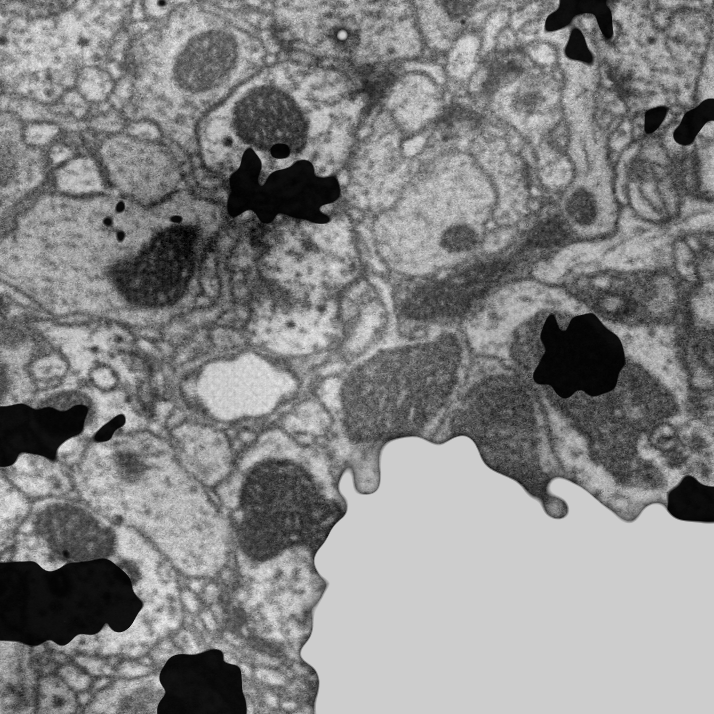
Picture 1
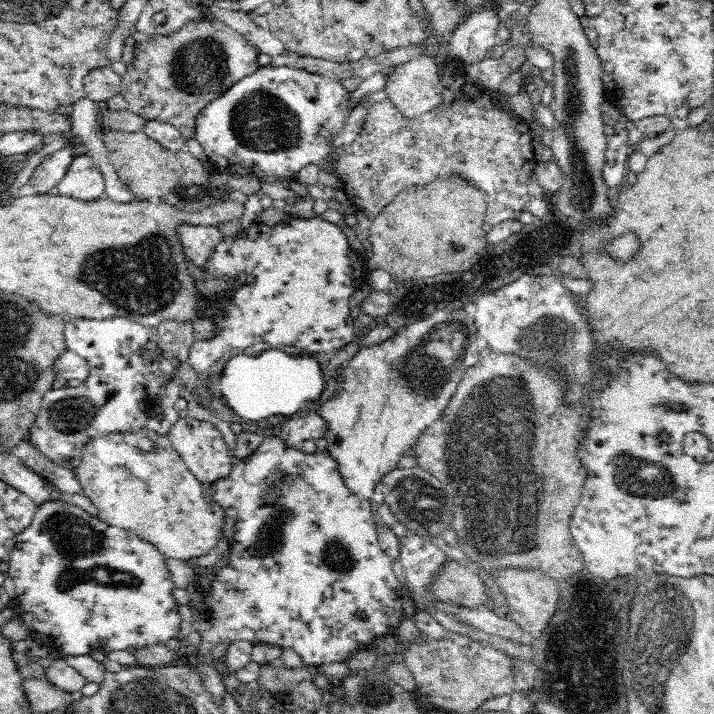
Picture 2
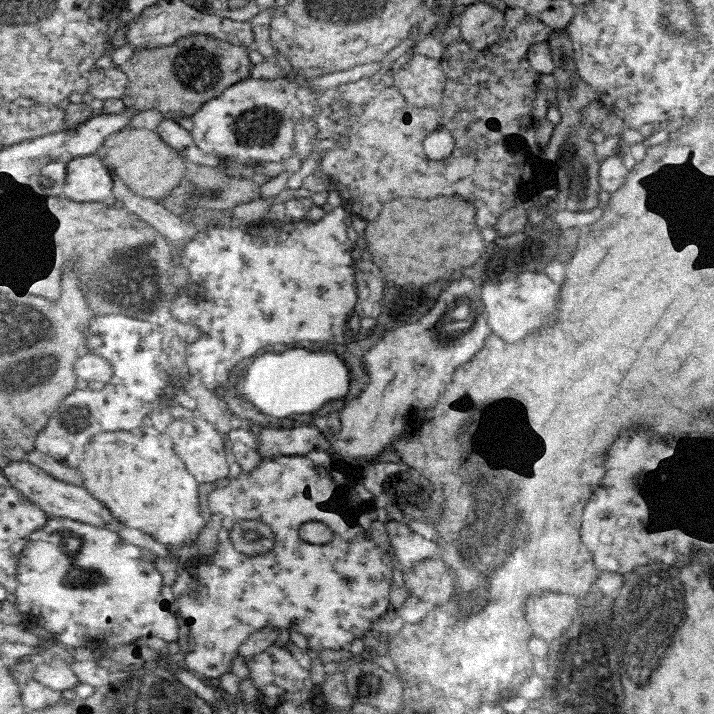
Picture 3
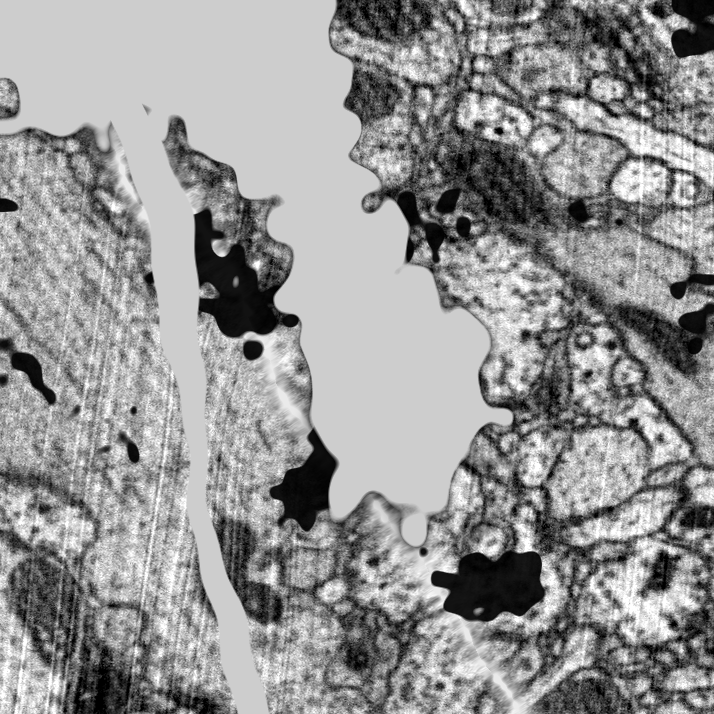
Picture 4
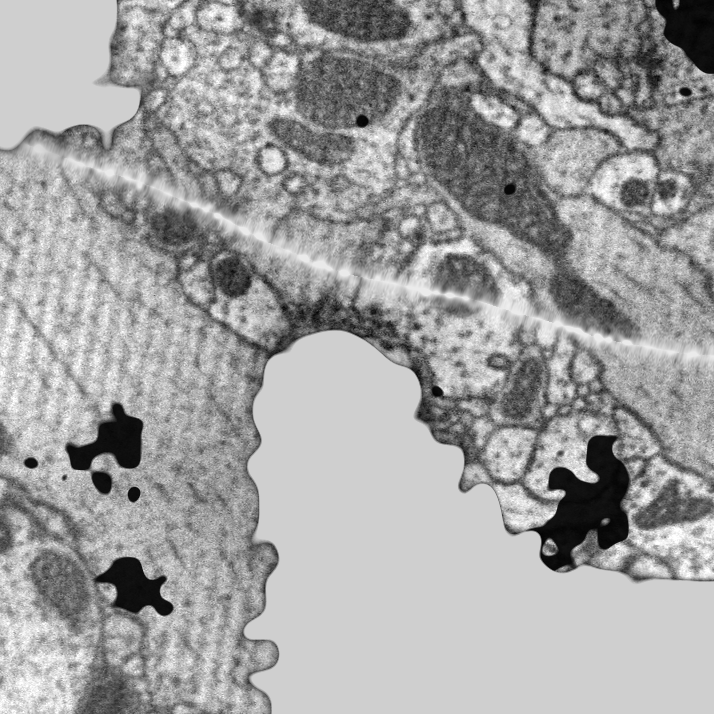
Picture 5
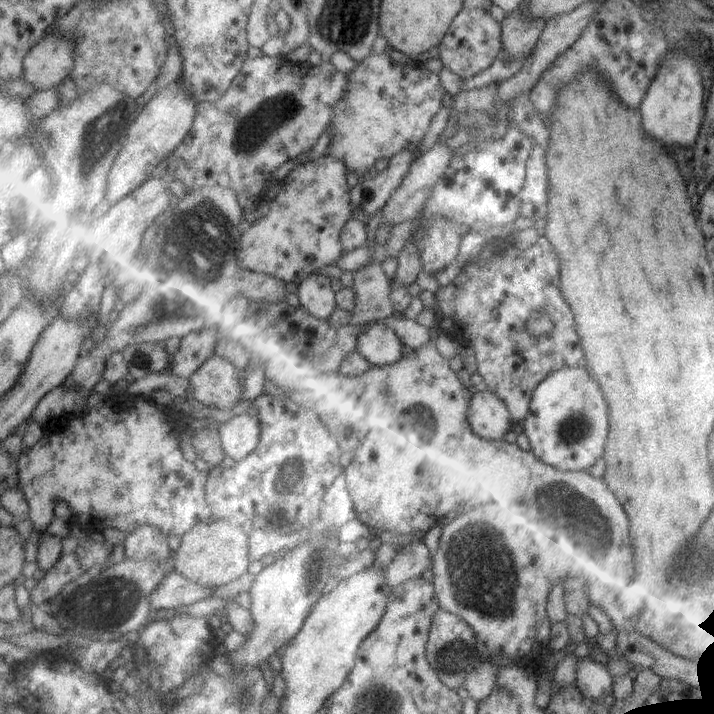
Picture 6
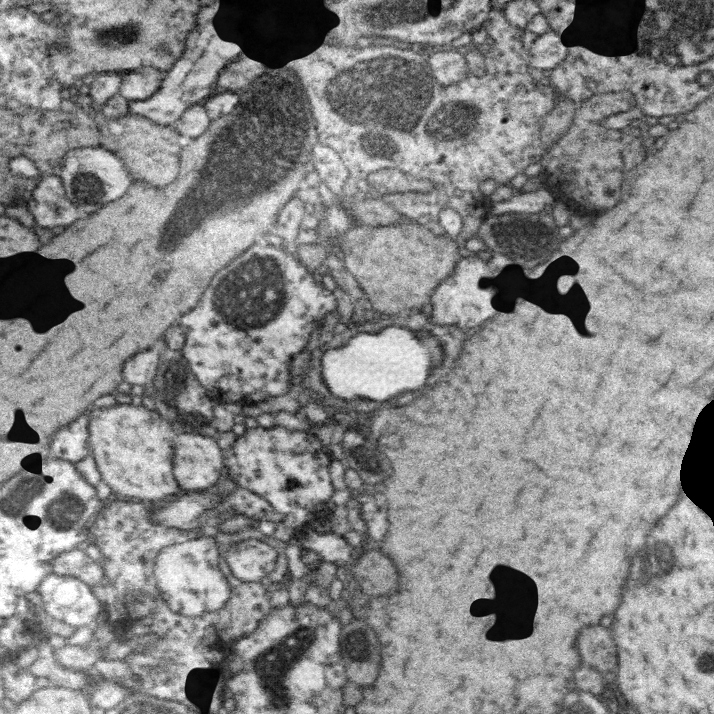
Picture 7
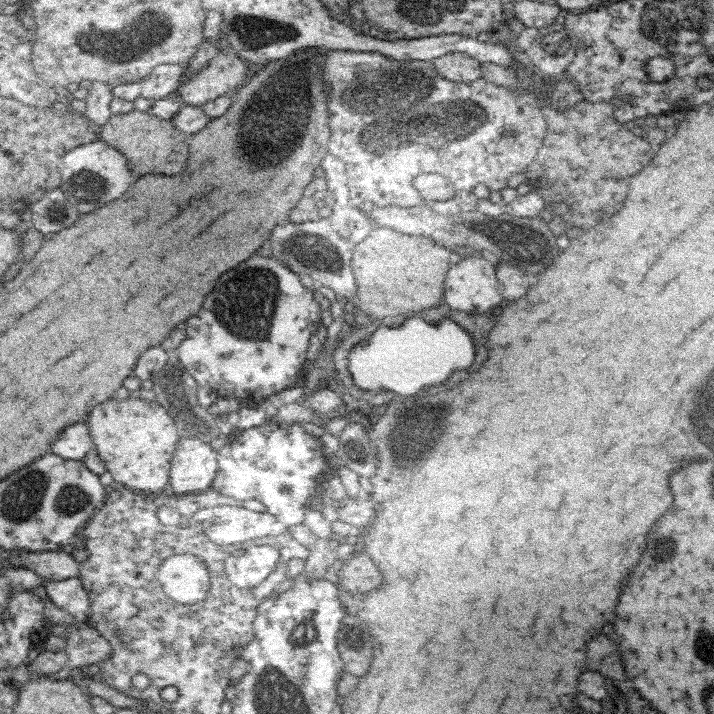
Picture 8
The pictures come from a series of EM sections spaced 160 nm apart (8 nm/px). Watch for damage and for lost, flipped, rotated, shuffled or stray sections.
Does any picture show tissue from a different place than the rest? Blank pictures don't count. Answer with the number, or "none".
6

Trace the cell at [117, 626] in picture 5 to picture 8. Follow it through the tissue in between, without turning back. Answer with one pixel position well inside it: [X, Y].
[603, 656]

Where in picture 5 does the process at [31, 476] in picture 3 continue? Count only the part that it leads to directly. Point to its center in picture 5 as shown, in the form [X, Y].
[510, 505]

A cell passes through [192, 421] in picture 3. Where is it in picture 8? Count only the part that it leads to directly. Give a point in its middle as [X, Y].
[194, 469]

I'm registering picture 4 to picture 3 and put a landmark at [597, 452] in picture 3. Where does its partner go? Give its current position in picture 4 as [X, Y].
[92, 450]

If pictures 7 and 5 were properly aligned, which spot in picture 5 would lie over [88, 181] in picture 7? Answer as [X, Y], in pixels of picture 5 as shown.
[631, 183]

